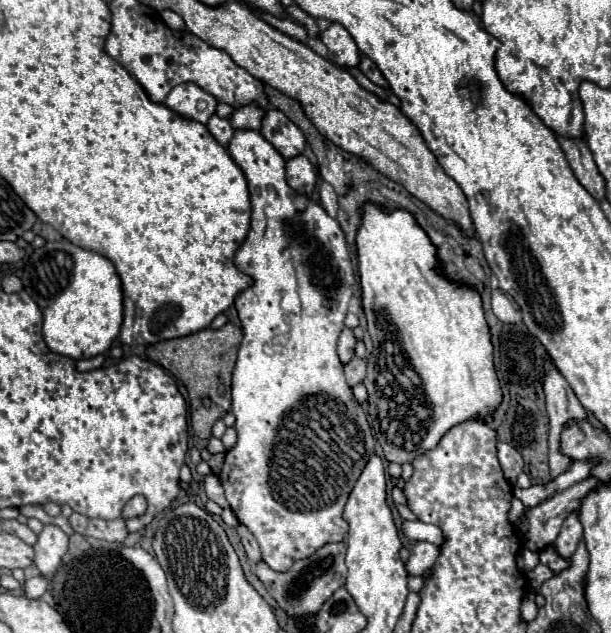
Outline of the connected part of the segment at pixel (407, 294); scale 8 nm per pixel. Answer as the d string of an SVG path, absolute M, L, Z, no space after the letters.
M367 204L363 208L363 224L357 232L357 258L359 258L359 272L361 272L361 288L363 288L363 310L367 316L367 330L373 338L373 352L367 358L367 378L365 386L369 390L369 416L371 416L371 426L375 432L375 440L381 444L383 454L389 462L411 462L415 456L423 454L425 450L431 450L437 446L441 436L453 428L455 424L461 424L471 418L485 420L487 412L493 412L499 402L501 402L501 386L495 374L493 366L493 346L491 346L491 334L489 326L483 316L481 308L481 296L477 290L453 284L445 276L437 274L437 256L435 256L435 246L429 242L427 234L419 228L415 218L407 210L395 210L395 212L385 212L383 208L377 208L375 204Z

